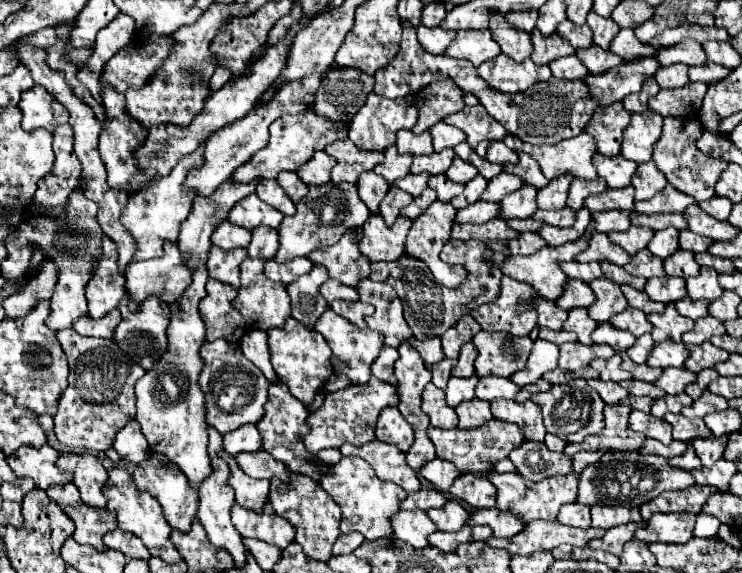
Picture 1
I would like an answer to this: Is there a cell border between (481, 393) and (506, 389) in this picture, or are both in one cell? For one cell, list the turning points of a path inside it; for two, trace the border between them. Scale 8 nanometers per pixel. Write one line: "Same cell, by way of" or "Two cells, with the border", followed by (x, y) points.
Same cell, by way of (493, 390)

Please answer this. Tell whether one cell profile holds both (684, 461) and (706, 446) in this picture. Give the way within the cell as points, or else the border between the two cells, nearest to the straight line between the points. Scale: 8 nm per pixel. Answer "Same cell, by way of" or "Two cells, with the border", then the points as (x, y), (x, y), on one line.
Two cells, with the border (691, 442), (694, 451), (696, 452), (697, 458), (700, 458), (701, 466)

